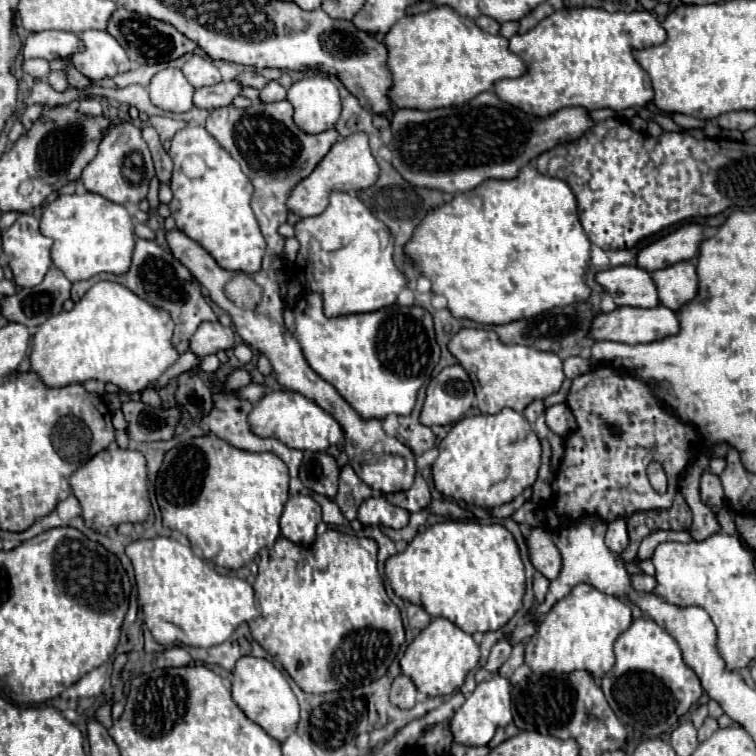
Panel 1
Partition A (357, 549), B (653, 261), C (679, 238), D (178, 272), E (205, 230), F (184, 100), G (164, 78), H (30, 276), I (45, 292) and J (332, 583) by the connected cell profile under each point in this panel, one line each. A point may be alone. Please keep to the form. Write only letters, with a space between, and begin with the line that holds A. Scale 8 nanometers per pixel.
A J
B C
D
E
F G
H
I

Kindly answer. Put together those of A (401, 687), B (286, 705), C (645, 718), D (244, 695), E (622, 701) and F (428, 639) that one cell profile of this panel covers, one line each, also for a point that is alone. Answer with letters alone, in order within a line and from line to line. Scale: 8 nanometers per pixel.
A
B D
C E
F

